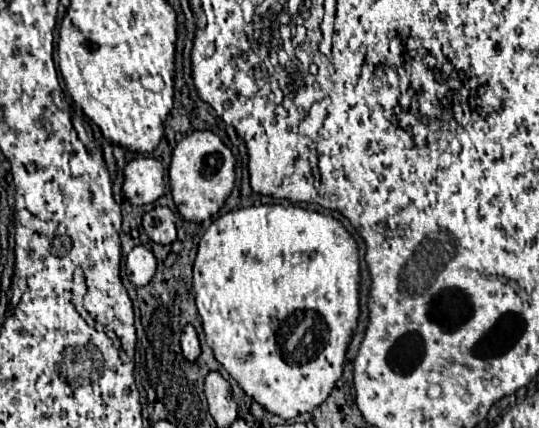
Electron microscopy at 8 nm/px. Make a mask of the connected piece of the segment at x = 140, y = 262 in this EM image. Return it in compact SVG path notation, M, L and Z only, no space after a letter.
M135 246L127 256L127 276L135 286L145 286L157 268L153 252L145 246Z

